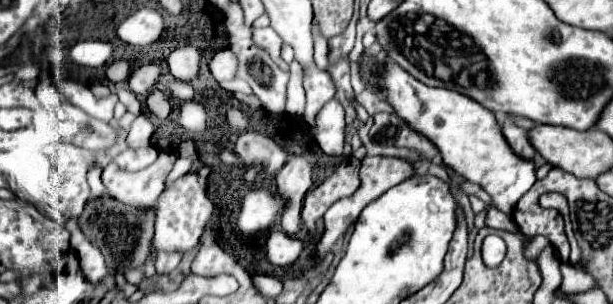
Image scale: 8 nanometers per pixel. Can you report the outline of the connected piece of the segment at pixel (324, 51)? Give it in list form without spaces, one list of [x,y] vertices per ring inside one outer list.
[[[312,24],[311,27],[314,41],[314,60],[317,66],[322,70],[327,70],[329,66],[328,60],[328,42],[320,35],[318,27]]]

